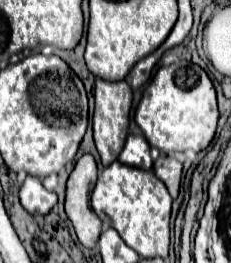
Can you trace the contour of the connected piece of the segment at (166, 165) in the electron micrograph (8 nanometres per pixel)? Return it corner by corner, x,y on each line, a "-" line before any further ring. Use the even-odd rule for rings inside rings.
159,155
157,161
153,163
155,175
167,185
171,197
177,197
177,193
179,193
181,169
183,169
183,165
181,165
177,159
171,159
171,157
167,157
167,155

